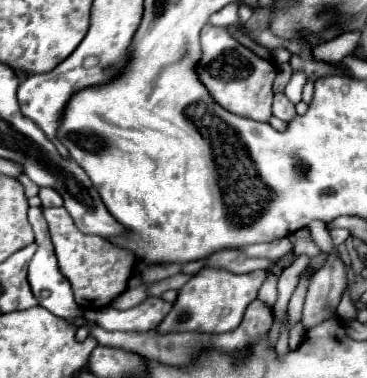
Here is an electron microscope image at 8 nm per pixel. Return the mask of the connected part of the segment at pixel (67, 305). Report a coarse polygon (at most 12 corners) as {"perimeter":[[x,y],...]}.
{"perimeter":[[43,207],[29,209],[37,253],[29,283],[41,307],[83,319],[61,275]]}

